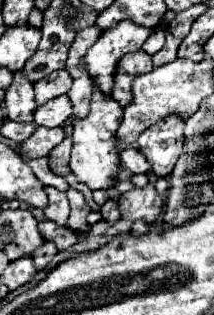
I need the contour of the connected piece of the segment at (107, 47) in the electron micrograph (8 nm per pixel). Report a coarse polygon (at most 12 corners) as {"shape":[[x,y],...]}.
{"shape":[[119,21],[91,45],[87,71],[105,95],[123,55],[153,29]]}

